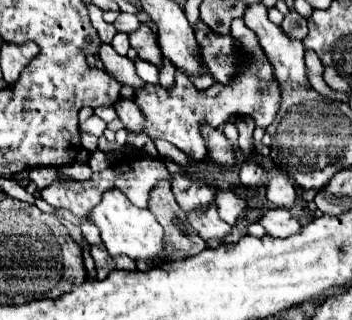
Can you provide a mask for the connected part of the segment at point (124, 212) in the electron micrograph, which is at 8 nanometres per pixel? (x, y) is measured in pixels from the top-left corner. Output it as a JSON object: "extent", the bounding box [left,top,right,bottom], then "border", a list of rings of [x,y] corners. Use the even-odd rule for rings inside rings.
{"extent":[91,189,163,261],"border":[[[111,189],[103,195],[103,201],[99,203],[99,207],[95,207],[95,213],[91,213],[91,221],[99,227],[101,231],[101,239],[107,247],[107,251],[117,257],[117,255],[127,255],[135,261],[139,259],[153,259],[157,257],[163,247],[163,227],[155,221],[155,215],[149,209],[141,209],[135,207],[121,191]],[[131,215],[145,215],[145,217],[131,217]]]}

